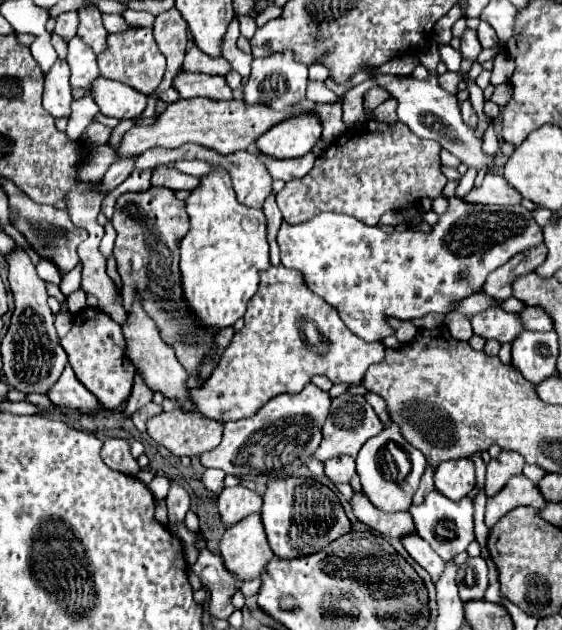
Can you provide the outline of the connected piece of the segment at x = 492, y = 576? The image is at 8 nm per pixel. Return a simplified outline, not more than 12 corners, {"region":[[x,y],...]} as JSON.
{"region":[[491,558],[486,560],[489,587],[484,599],[502,604],[497,568]]}

